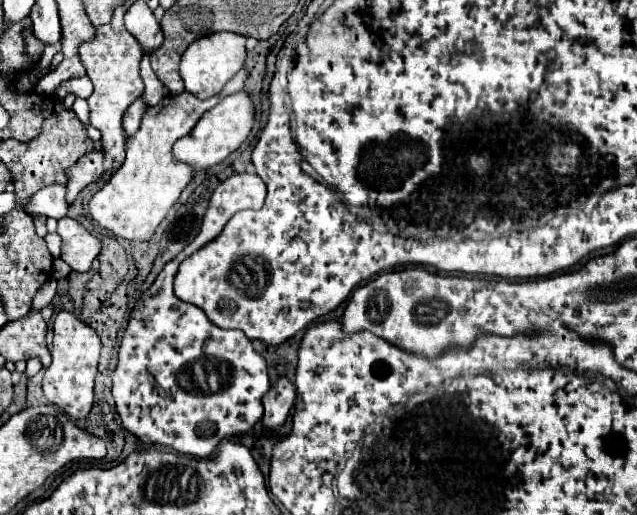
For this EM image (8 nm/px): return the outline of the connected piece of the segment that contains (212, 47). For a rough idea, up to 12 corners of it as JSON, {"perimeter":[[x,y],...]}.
{"perimeter":[[200,37],[180,77],[200,99],[218,95],[244,65],[246,37]]}

